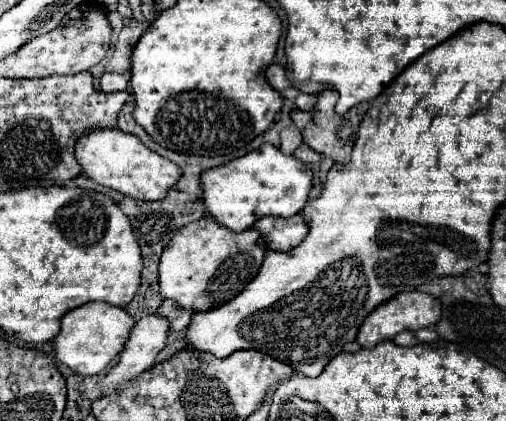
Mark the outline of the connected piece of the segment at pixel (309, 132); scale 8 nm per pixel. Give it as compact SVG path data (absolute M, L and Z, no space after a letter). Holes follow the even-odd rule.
M324 90L318 94L318 104L316 104L316 96L314 94L298 94L294 104L300 110L292 110L290 118L296 124L296 128L302 132L304 144L308 144L312 150L316 150L318 154L330 156L334 162L346 162L350 160L350 152L354 146L354 140L358 136L358 124L360 124L360 116L354 114L354 110L350 110L348 114L338 114L334 110L334 104L338 100L338 94L332 90ZM314 108L314 110L312 110ZM302 110L310 110L310 112L302 112Z

